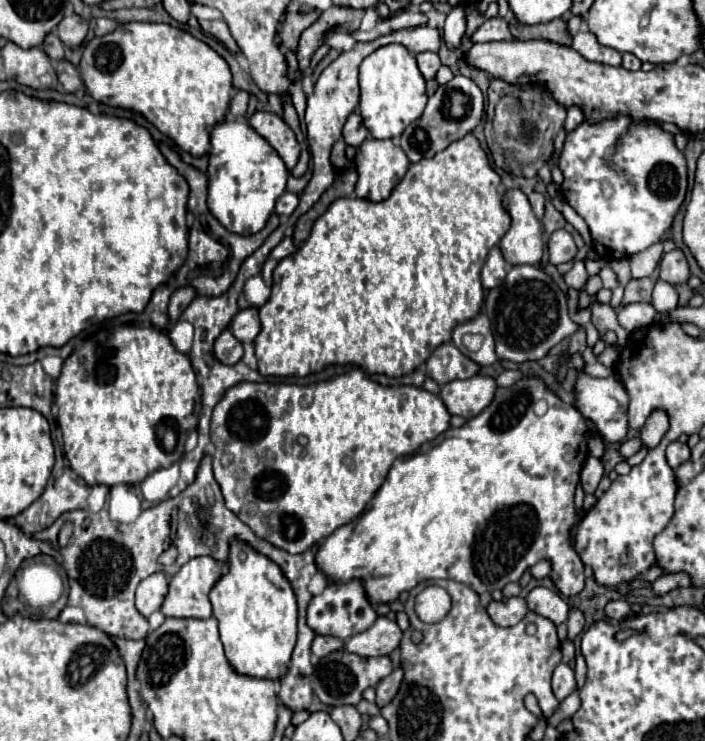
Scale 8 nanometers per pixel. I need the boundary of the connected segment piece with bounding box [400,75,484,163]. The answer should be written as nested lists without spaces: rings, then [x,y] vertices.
[[[456,75],[452,81],[436,89],[436,93],[428,99],[424,115],[404,129],[400,137],[400,147],[404,149],[404,153],[412,163],[418,163],[422,157],[434,157],[438,151],[446,149],[452,141],[458,141],[466,133],[470,133],[480,123],[482,111],[484,111],[484,97],[478,85],[468,77]]]

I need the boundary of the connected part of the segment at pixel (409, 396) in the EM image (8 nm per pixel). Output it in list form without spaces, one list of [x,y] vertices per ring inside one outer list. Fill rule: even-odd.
[[[360,369],[336,375],[332,379],[320,381],[320,383],[312,383],[312,385],[290,385],[290,383],[250,383],[244,381],[242,385],[234,385],[230,389],[226,389],[222,401],[218,401],[218,405],[214,407],[212,413],[212,425],[210,425],[210,437],[212,443],[216,445],[216,451],[212,455],[214,459],[214,477],[222,487],[222,495],[226,501],[226,507],[230,511],[234,511],[258,537],[270,541],[272,545],[288,551],[288,553],[304,553],[306,549],[310,549],[314,543],[318,543],[320,539],[328,537],[330,533],[334,533],[338,527],[346,525],[348,521],[356,519],[366,505],[370,503],[370,499],[374,497],[374,493],[380,489],[380,485],[384,483],[390,465],[394,463],[396,457],[400,455],[412,455],[422,443],[436,439],[440,433],[444,433],[450,427],[450,413],[446,409],[446,405],[442,405],[442,399],[426,389],[414,387],[414,385],[400,385],[400,387],[384,387],[376,381],[372,381],[370,377],[366,377]]]

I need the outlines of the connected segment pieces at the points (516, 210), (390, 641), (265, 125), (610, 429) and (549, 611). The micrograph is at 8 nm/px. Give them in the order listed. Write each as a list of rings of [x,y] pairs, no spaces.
[[[510,189],[504,195],[504,207],[512,217],[512,225],[500,241],[504,259],[510,265],[526,263],[542,269],[542,225],[536,219],[528,197],[520,189]]]
[[[378,617],[376,623],[350,637],[344,647],[350,653],[356,653],[360,657],[378,657],[378,655],[390,655],[390,651],[394,651],[400,645],[402,639],[402,629],[398,627],[396,621],[388,619],[388,617]]]
[[[256,111],[250,117],[250,125],[278,151],[284,159],[286,167],[292,169],[300,155],[300,143],[294,137],[294,131],[286,125],[286,121],[270,111]]]
[[[582,373],[578,377],[578,383],[576,383],[576,391],[578,391],[578,397],[576,397],[576,407],[578,411],[586,417],[586,419],[592,419],[602,435],[604,441],[608,443],[618,443],[618,441],[624,441],[626,439],[626,433],[628,433],[628,417],[626,417],[626,405],[628,405],[628,397],[626,397],[626,389],[622,389],[622,381],[618,381],[614,375],[606,377],[606,379],[594,379],[594,377],[588,377],[586,373]]]
[[[534,587],[528,597],[526,597],[526,603],[528,603],[528,609],[550,619],[552,623],[560,625],[568,619],[568,613],[570,613],[570,607],[568,603],[556,593],[556,591],[550,591],[546,587]]]

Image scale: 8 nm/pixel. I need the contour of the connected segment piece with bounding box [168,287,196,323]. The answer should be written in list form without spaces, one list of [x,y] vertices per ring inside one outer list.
[[[180,287],[172,293],[170,297],[170,309],[168,309],[168,315],[170,315],[170,321],[176,323],[180,313],[190,305],[190,301],[196,297],[196,291],[194,287]]]

